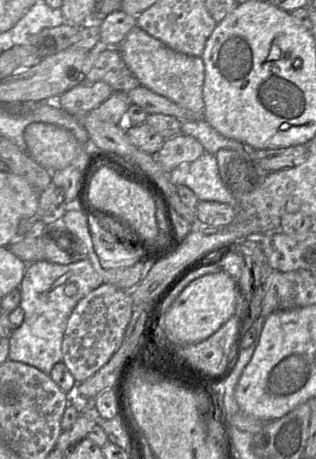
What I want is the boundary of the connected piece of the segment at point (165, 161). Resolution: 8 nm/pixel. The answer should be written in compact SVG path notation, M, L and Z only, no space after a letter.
M184 134L165 139L157 153L157 161L167 173L182 163L189 163L205 153L203 145L194 137Z

